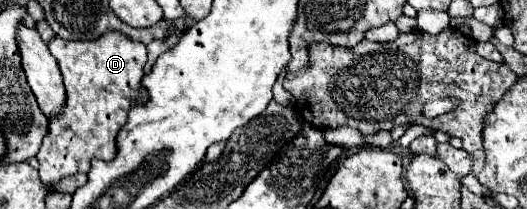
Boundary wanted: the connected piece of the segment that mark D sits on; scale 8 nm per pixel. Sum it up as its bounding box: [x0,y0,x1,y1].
[37,31,147,191]

